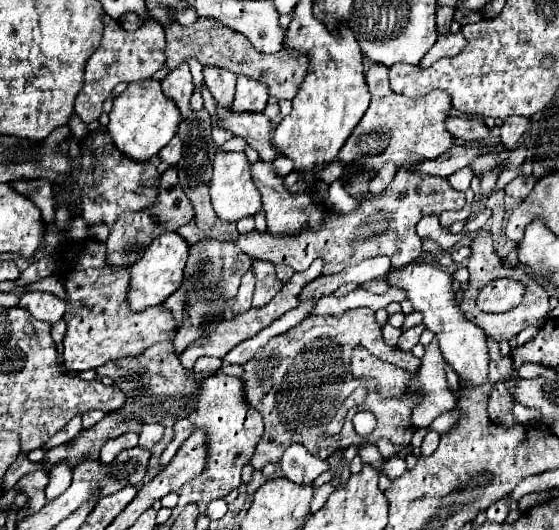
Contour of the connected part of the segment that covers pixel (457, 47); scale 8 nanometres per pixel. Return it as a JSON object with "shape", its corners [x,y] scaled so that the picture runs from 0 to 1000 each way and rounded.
{"shape":[[[794,62],[784,70],[780,85],[758,104],[758,111],[751,115],[751,126],[769,126],[791,108],[812,108],[830,92],[830,85],[834,85],[834,74],[826,62]]]}

